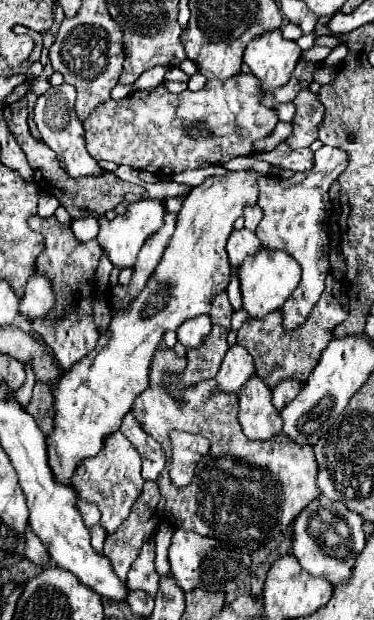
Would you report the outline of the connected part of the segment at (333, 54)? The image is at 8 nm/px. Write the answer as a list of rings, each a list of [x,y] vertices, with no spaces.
[[[338,45],[338,47],[334,47],[332,51],[330,51],[330,55],[324,59],[324,65],[330,65],[330,67],[336,67],[340,61],[342,61],[342,57],[348,53],[348,49],[344,47],[344,45]]]

